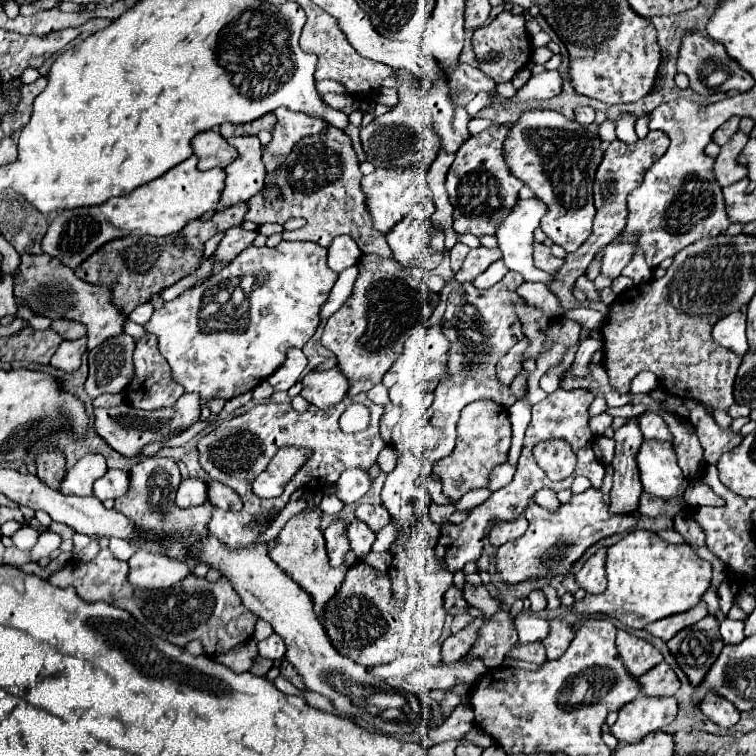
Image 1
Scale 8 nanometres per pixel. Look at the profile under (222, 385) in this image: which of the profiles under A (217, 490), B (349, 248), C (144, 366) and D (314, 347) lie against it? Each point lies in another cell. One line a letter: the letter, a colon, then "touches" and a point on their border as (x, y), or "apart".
A: apart
B: touches (327, 263)
C: touches (166, 360)
D: touches (312, 335)

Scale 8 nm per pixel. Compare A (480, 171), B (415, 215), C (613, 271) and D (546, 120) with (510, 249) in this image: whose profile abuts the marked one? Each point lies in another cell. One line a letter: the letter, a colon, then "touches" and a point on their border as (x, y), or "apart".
A: touches (504, 218)
B: apart
C: apart
D: touches (542, 205)

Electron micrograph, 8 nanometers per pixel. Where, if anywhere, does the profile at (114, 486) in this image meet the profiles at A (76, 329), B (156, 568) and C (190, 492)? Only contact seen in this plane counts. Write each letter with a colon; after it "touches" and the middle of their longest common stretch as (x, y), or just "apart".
A: apart
B: apart
C: apart

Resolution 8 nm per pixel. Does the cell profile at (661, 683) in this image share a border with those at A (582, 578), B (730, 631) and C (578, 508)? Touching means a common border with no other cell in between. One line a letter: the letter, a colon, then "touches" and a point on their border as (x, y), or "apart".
A: apart
B: apart
C: apart

